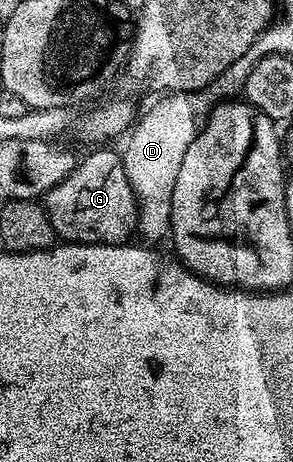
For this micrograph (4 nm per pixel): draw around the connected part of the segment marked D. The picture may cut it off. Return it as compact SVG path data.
M197 91L195 93L166 93L157 96L157 101L148 110L139 114L138 120L133 124L127 134L126 142L128 146L122 149L124 159L124 170L126 179L130 179L130 187L136 196L136 205L140 208L140 224L138 233L145 242L160 243L172 232L172 200L174 199L174 183L178 180L178 170L182 167L182 159L186 156L186 151L190 143L204 129L204 124L208 121L208 116L212 114L214 100L211 92Z

